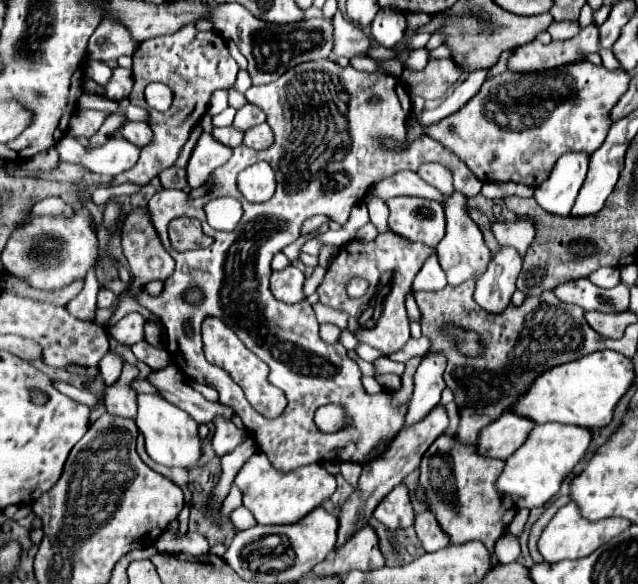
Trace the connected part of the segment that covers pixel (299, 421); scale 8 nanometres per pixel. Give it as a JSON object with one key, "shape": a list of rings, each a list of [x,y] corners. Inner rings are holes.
{"shape":[[[320,59],[288,69],[274,83],[250,87],[246,99],[266,113],[266,123],[274,131],[274,143],[264,151],[234,151],[232,157],[210,175],[208,193],[200,198],[190,199],[178,189],[162,189],[150,199],[152,221],[166,251],[174,257],[176,269],[164,281],[164,291],[158,297],[142,291],[136,299],[142,307],[160,317],[166,331],[166,349],[172,361],[186,373],[186,377],[214,387],[220,393],[220,401],[240,413],[256,445],[268,455],[278,471],[288,473],[302,465],[324,461],[362,463],[372,449],[386,449],[392,437],[404,427],[406,405],[394,409],[392,393],[380,391],[378,395],[368,395],[364,391],[358,363],[342,345],[328,345],[320,339],[318,321],[306,299],[300,305],[286,305],[272,297],[268,291],[272,255],[296,241],[300,237],[300,225],[312,215],[326,215],[330,221],[344,225],[352,207],[362,201],[368,187],[398,169],[416,171],[422,163],[440,163],[452,171],[456,191],[466,197],[476,197],[482,181],[478,181],[454,153],[446,151],[444,145],[426,135],[416,137],[404,153],[378,151],[376,137],[406,139],[408,133],[406,121],[412,111],[412,101],[404,85],[392,75],[370,75],[356,71],[352,65],[340,67],[330,59]],[[372,95],[382,97],[382,101],[370,105],[368,99]],[[252,161],[268,161],[276,177],[282,177],[282,181],[278,179],[274,197],[266,203],[248,203],[236,187],[238,173],[252,165]],[[216,197],[236,197],[242,203],[244,215],[232,233],[218,233],[206,223],[204,205]],[[176,217],[200,219],[206,233],[214,237],[214,245],[202,251],[174,251],[174,247],[170,247],[168,225]],[[188,287],[200,287],[204,291],[206,299],[200,307],[192,307],[180,299],[180,293]],[[204,317],[220,317],[236,331],[238,339],[270,367],[270,383],[282,387],[288,395],[284,415],[276,419],[260,417],[232,377],[224,369],[206,361],[200,337],[200,323]],[[186,325],[192,329],[192,335],[186,333]],[[328,403],[344,407],[348,427],[336,433],[322,433],[316,427],[314,413]]]}

